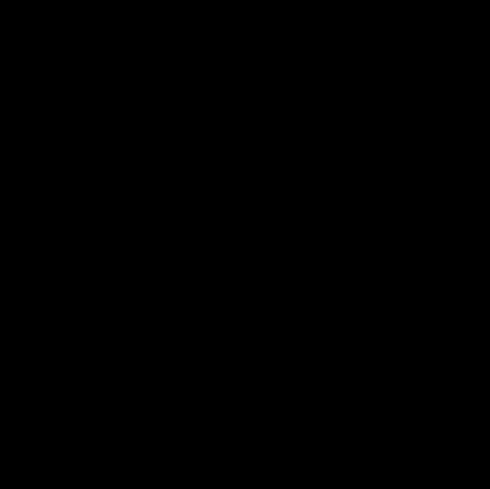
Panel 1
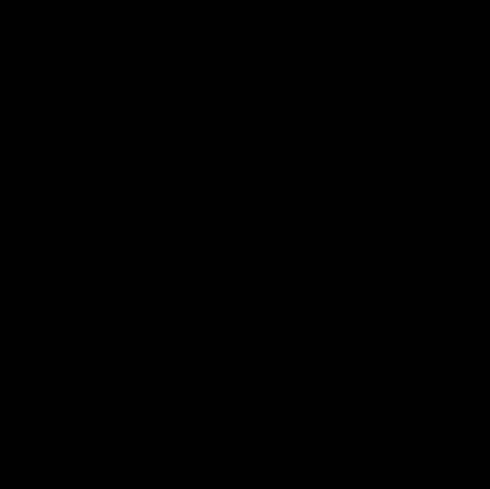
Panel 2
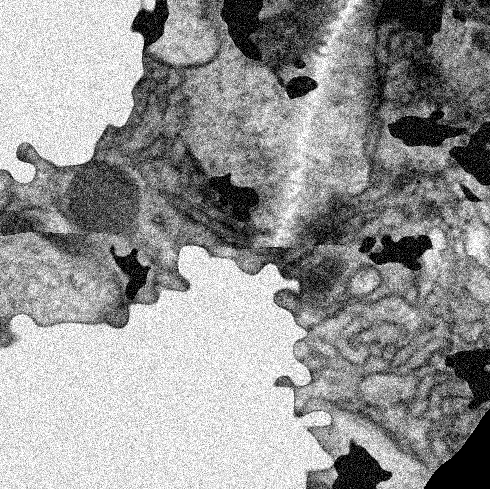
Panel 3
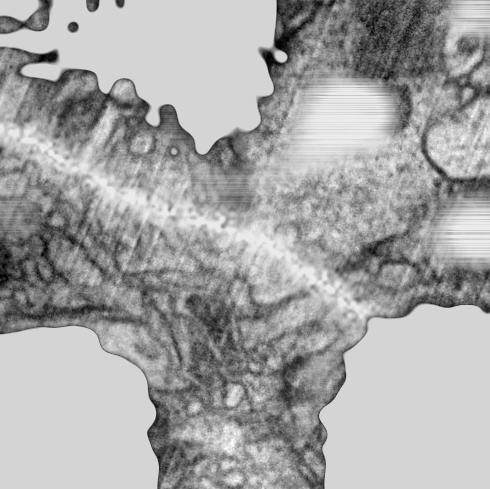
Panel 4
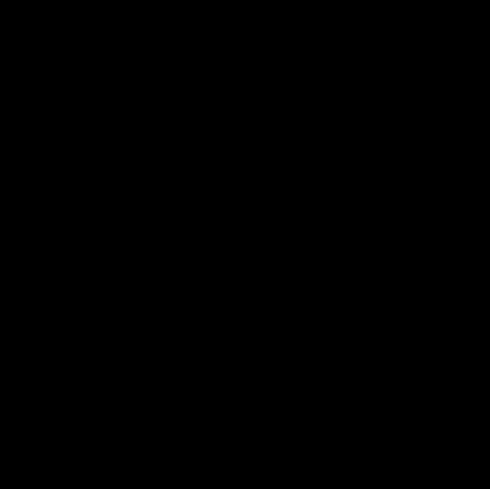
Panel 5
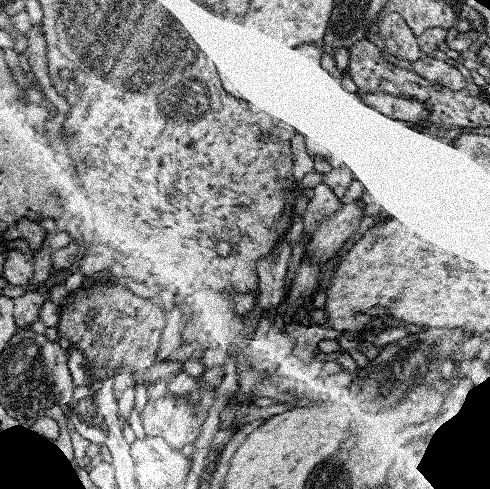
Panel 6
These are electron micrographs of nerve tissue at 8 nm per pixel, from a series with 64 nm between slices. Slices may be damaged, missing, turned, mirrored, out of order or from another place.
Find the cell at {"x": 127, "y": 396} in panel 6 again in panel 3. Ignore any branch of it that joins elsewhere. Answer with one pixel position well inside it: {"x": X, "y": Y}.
{"x": 388, "y": 332}

